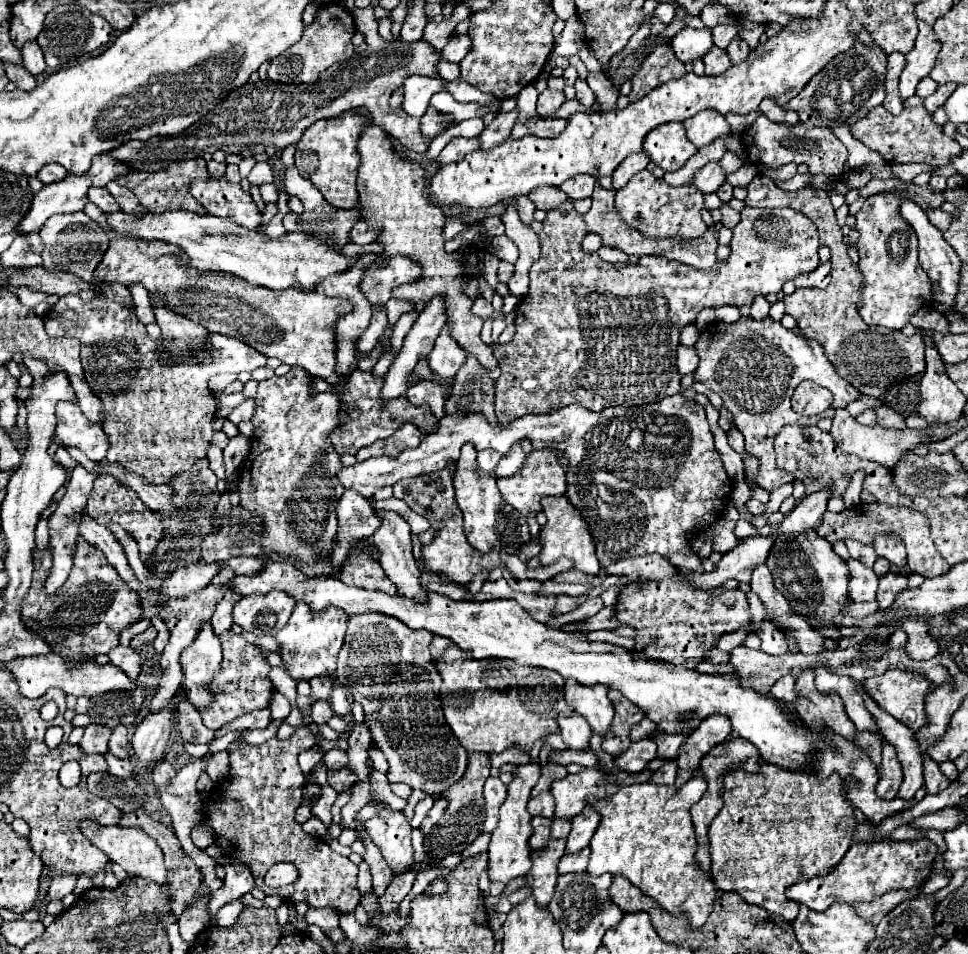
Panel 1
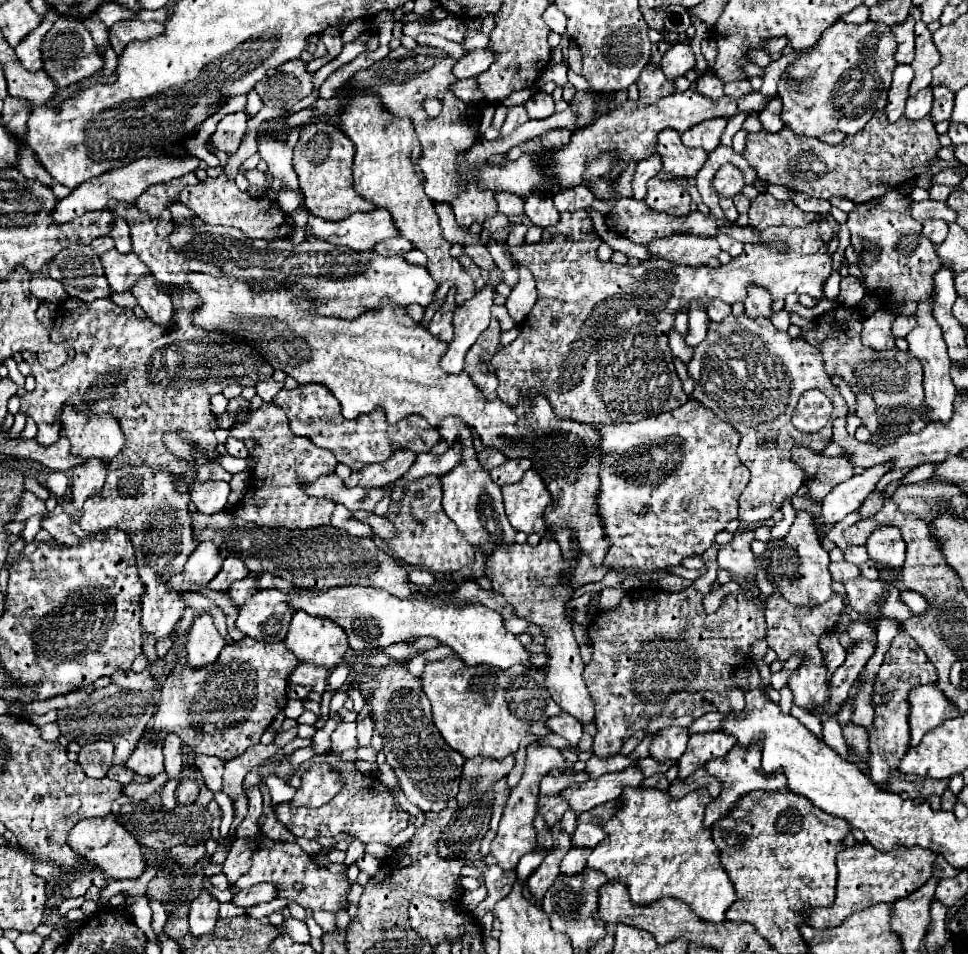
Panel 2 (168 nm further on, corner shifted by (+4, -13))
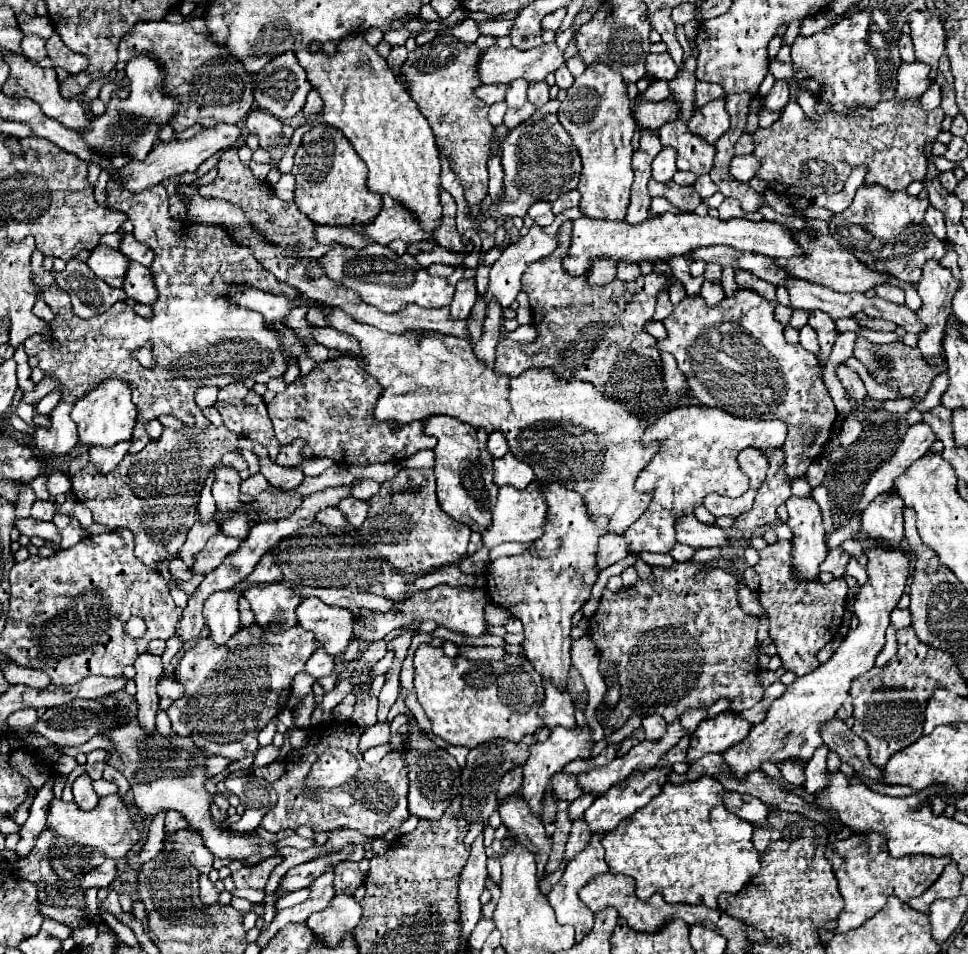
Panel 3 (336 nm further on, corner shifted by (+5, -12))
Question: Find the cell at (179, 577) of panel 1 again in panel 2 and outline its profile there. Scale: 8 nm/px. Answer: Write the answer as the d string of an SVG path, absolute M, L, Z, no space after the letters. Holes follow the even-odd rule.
M212 541L200 543L196 547L196 551L188 557L188 563L182 569L182 573L178 573L170 579L170 587L176 591L184 591L192 583L206 585L214 579L214 575L218 575L220 567L222 567L220 563L222 563L220 547Z

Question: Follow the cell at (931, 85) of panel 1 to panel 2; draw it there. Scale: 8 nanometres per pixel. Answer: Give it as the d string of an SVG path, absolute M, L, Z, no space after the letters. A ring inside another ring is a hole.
M926 87L908 99L906 117L908 119L922 119L930 113L930 109L932 109L932 89Z

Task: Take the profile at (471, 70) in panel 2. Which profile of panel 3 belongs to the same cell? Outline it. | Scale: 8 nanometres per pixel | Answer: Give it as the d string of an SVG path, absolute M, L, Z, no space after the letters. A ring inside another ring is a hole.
M551 42L551 44L543 44L543 46L537 46L533 50L517 50L517 48L499 48L499 46L491 46L487 48L479 62L477 62L477 76L483 84L509 84L517 78L523 78L527 82L539 82L539 80L545 80L547 74L555 72L559 66L563 64L563 54L557 50L557 44Z

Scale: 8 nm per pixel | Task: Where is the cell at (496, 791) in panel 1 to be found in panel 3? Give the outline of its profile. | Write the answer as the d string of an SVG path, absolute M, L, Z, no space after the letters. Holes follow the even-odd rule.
M519 766L513 768L513 770L509 770L509 772L501 778L497 798L499 798L501 802L505 802L505 798L509 798L509 796L511 796L511 794L521 786L521 778L523 778L523 772L521 772Z

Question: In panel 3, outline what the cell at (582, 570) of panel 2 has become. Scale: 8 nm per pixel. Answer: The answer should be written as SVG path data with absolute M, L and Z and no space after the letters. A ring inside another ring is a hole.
M605 534L599 540L599 552L597 552L597 568L603 570L627 556L627 546L625 540L617 534Z

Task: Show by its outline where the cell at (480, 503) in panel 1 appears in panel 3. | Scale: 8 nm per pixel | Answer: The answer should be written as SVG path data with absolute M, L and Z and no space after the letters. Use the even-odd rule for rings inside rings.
M433 416L425 420L425 434L433 434L437 438L435 452L435 478L437 478L437 498L445 514L455 518L457 522L469 526L473 532L483 534L491 526L493 506L497 502L499 486L493 482L493 458L485 450L487 434L485 430L477 430L457 418L449 416Z

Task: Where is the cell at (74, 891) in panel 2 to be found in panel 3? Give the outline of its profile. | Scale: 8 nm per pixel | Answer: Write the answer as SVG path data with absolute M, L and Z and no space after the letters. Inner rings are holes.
M105 860L101 866L97 866L95 870L89 870L87 874L83 874L83 878L79 880L79 890L85 892L89 888L105 888L113 882L117 872L117 862L109 862Z

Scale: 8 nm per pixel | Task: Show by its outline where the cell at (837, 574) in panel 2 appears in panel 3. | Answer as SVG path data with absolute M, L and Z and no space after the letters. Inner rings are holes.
M839 546L839 548L831 548L825 562L821 564L823 572L835 572L837 568L845 568L849 562L849 554Z

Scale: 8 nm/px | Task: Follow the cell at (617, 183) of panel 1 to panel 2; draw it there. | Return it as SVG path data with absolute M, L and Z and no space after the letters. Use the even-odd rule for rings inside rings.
M656 153L652 157L644 159L644 161L638 161L636 175L634 175L634 181L632 181L634 199L644 199L646 197L646 183L648 183L648 179L658 175L660 171L662 171L662 159L658 159Z

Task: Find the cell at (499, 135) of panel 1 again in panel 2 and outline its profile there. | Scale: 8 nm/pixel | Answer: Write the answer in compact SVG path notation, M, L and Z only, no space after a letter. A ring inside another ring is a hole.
M516 105L516 107L510 107L508 109L508 115L506 115L506 123L504 123L504 127L502 127L502 135L506 135L506 133L510 133L512 129L516 129L518 125L522 125L522 123L526 123L528 121L528 115L526 115L526 109L524 109L524 105Z

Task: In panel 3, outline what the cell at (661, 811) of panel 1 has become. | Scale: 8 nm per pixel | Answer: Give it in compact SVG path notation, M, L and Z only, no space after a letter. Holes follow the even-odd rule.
M701 776L695 782L685 782L679 786L665 782L661 792L647 806L639 808L613 832L601 838L609 872L631 876L635 880L635 894L641 900L649 900L655 892L659 892L669 904L701 904L717 910L719 894L737 894L759 870L759 854L751 842L753 824L725 810L719 798L721 790L723 786L711 776Z

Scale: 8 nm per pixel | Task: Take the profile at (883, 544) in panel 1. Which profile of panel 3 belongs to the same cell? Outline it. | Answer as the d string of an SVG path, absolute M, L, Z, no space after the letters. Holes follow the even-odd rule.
M897 492L877 496L863 512L859 536L863 540L877 540L891 548L899 548L903 542L903 500Z

